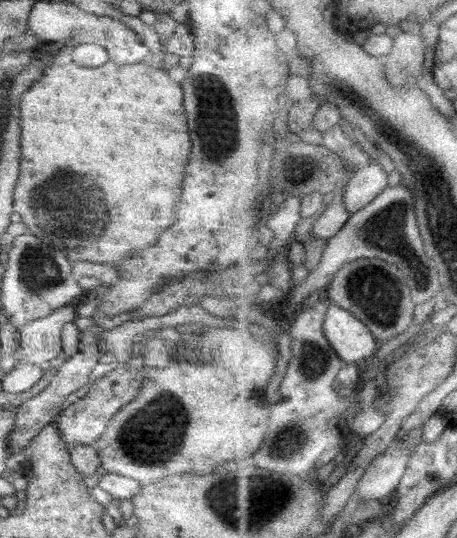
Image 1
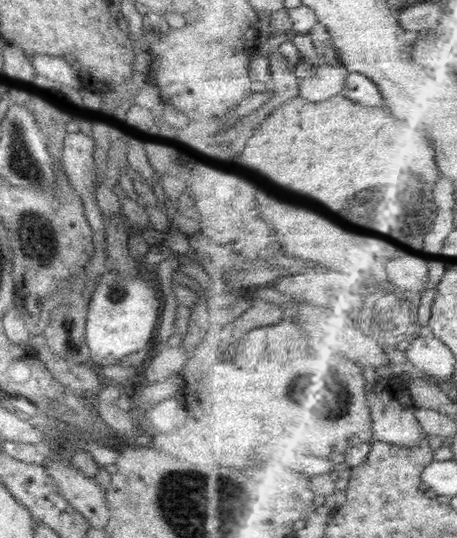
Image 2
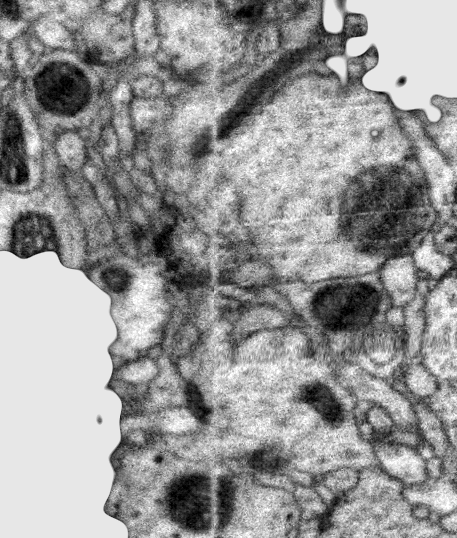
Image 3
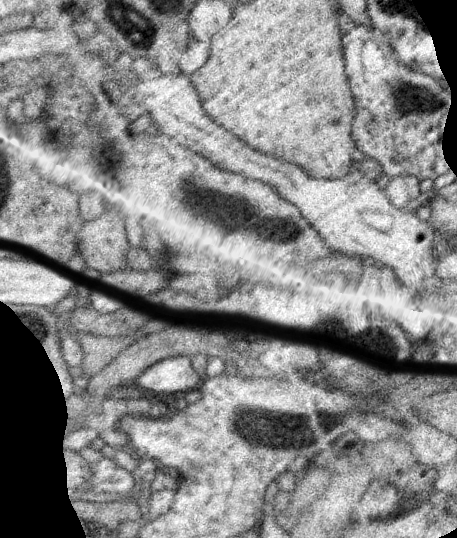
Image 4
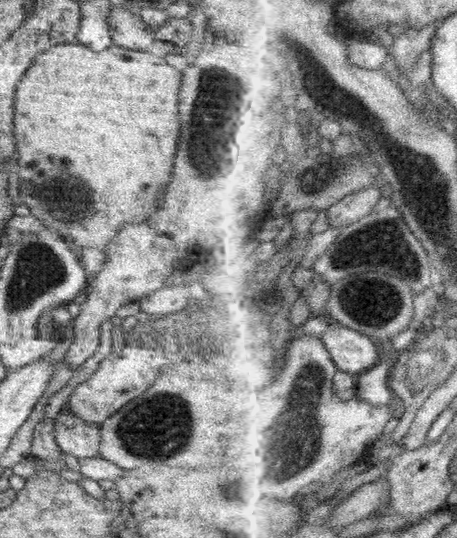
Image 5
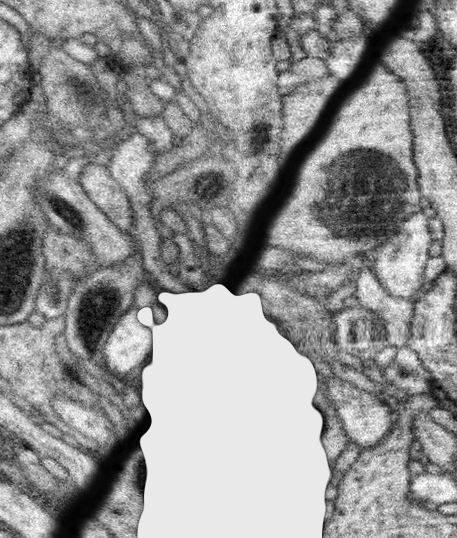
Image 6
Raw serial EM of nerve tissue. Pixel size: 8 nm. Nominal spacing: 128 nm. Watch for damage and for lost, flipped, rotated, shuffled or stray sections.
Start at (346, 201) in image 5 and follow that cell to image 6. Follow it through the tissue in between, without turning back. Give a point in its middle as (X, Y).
(105, 192)

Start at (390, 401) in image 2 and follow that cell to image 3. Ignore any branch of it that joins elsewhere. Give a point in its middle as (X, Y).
(400, 461)

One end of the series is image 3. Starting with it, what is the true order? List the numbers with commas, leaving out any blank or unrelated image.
3, 2, 6, 1, 5, 4

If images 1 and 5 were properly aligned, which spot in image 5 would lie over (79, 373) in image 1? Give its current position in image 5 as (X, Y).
(79, 362)

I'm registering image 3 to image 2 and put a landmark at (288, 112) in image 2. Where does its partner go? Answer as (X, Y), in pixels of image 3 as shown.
(298, 82)

